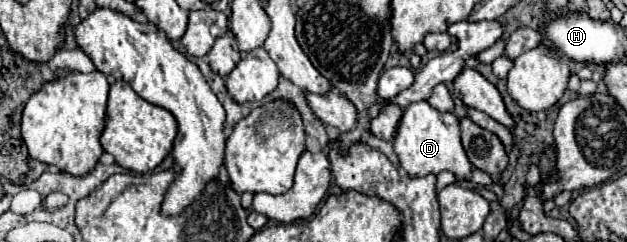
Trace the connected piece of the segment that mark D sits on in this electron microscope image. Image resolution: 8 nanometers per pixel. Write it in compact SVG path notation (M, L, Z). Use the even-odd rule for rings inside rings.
M426 101L412 103L398 125L394 137L394 151L400 159L400 167L410 177L424 177L428 173L438 175L440 171L450 171L458 181L468 181L472 177L472 163L466 157L466 151L460 143L458 117L454 113L438 113Z

